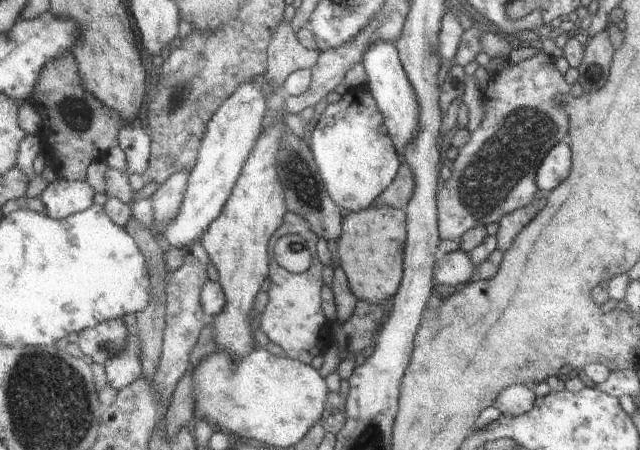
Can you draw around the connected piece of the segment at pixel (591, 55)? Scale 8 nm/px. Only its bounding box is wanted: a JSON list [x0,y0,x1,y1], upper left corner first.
[577,30,614,93]

